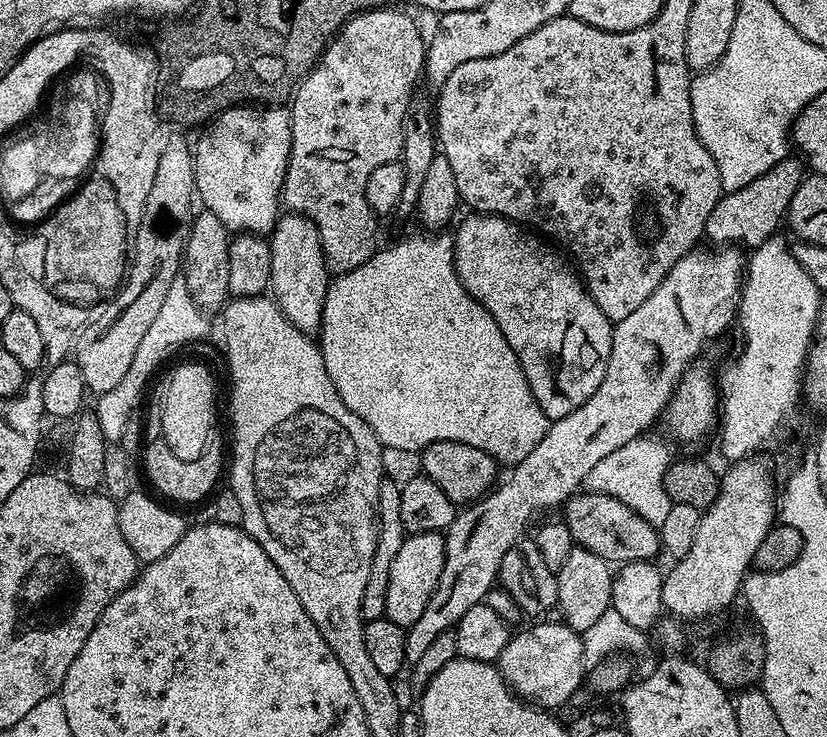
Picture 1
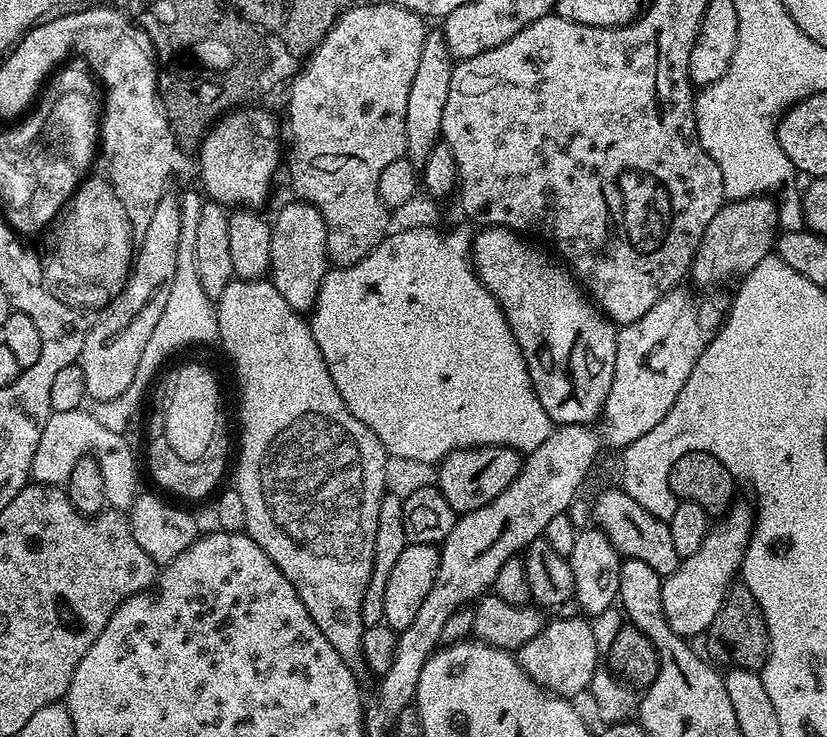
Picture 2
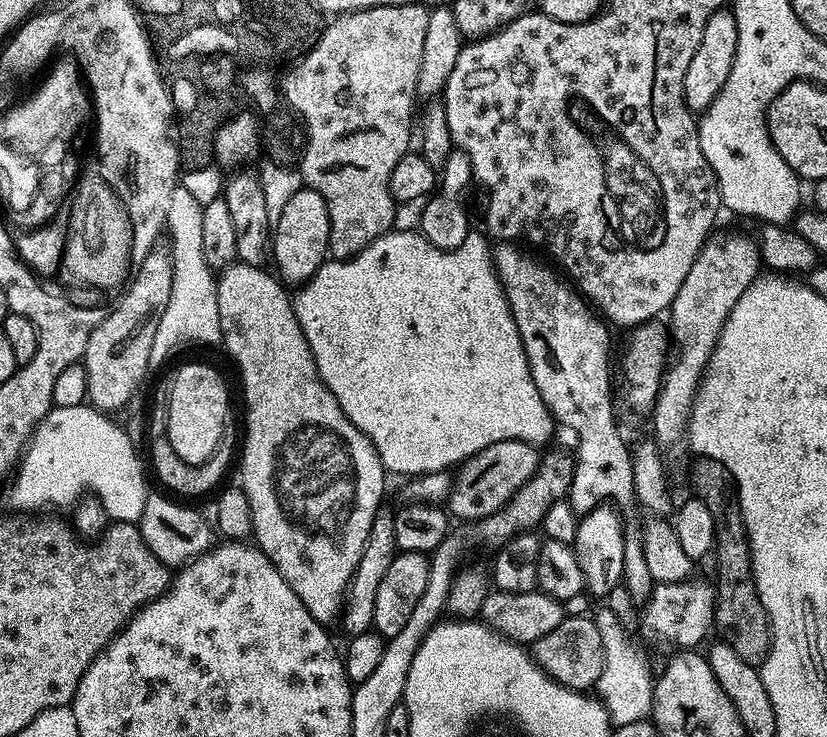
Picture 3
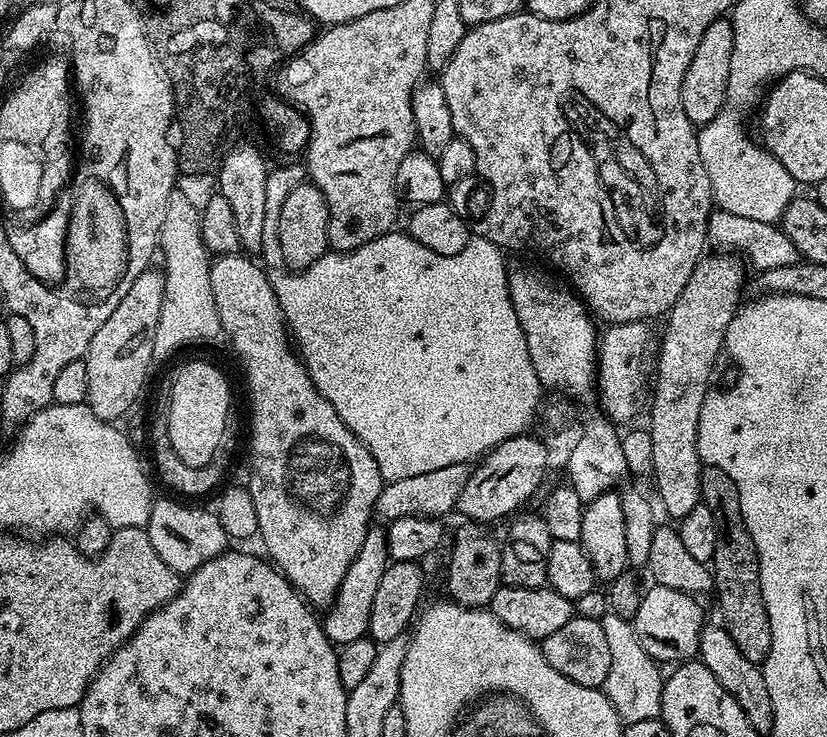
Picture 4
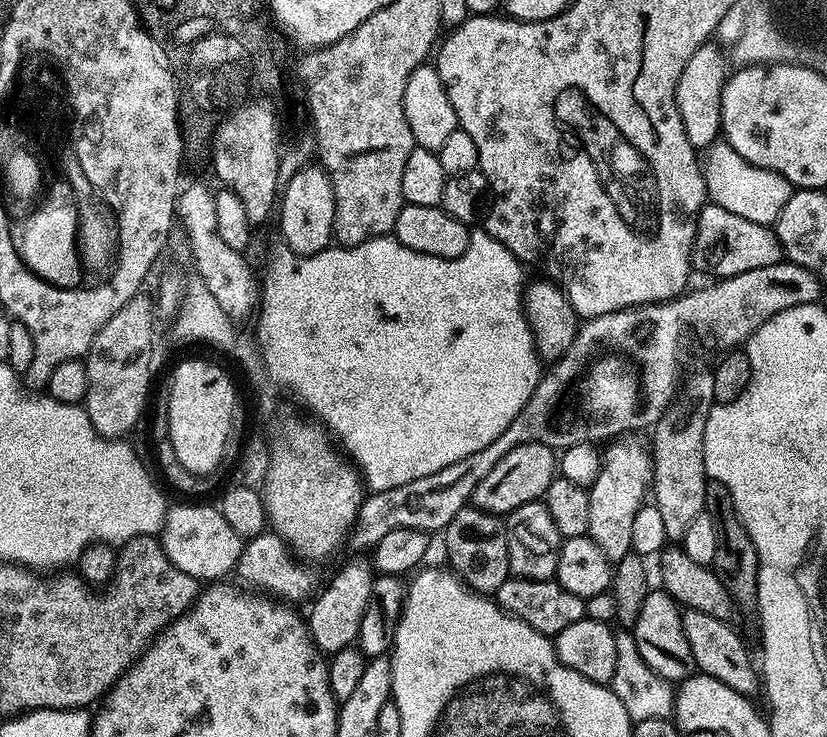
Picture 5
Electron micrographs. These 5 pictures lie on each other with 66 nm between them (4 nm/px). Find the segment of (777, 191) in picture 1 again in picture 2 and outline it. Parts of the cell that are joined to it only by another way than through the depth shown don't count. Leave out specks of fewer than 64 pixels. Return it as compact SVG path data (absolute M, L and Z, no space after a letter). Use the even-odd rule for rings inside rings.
M771 195L751 196L745 200L728 200L710 218L710 226L706 226L706 234L702 234L702 242L696 251L696 257L692 260L690 280L693 280L700 288L716 288L727 280L735 281L737 278L747 276L762 258L766 258L773 251L778 235L778 204Z

